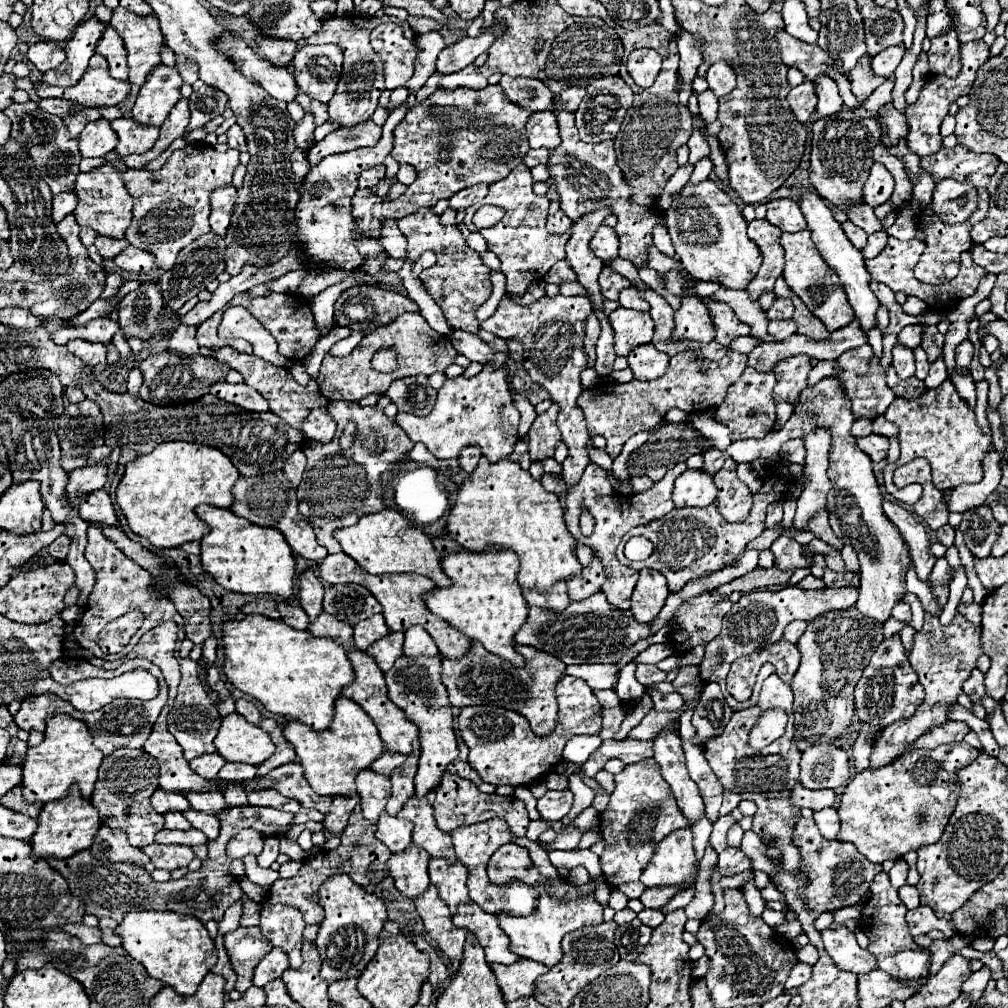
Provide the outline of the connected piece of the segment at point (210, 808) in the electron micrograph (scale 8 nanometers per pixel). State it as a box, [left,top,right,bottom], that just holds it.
[184,790,226,816]

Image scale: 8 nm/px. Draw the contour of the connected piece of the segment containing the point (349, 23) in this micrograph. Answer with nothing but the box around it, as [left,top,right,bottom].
[306,16,394,128]

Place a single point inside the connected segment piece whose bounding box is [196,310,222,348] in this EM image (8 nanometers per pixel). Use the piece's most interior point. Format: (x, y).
(206, 336)

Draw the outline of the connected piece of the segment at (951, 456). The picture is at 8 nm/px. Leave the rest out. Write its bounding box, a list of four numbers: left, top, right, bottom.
[884,380,992,506]

